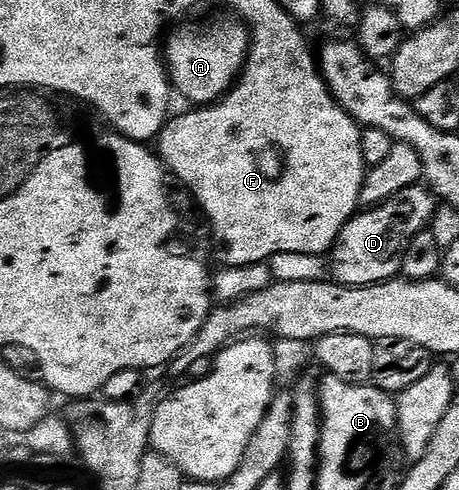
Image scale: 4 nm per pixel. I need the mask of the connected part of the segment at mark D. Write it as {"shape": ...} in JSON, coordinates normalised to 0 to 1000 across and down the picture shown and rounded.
{"shape":[[[900,378],[893,386],[880,386],[874,394],[856,400],[854,410],[839,410],[830,418],[817,418],[780,433],[747,463],[747,471],[734,484],[734,498],[721,510],[721,527],[725,524],[723,571],[739,582],[771,586],[826,582],[834,573],[858,571],[874,557],[878,520],[887,512],[887,504],[895,504],[895,488],[904,488],[904,480],[928,473],[930,461],[943,449],[946,424],[946,396],[917,378]]]}

